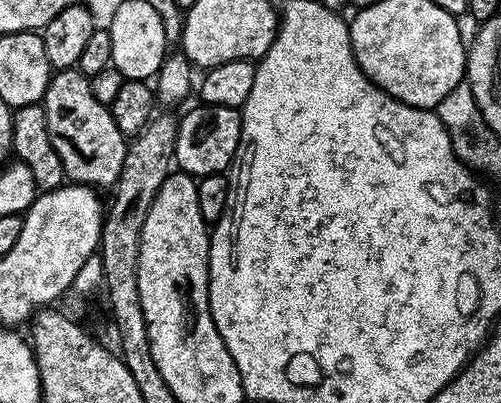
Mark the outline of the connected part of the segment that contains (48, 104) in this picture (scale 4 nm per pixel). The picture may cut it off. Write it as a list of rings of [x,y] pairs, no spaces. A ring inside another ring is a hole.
[[[76,69],[57,70],[51,76],[45,90],[42,106],[46,113],[50,141],[54,145],[54,153],[58,153],[58,157],[62,161],[65,176],[76,185],[93,189],[115,188],[118,177],[122,173],[122,161],[126,161],[129,140],[118,129],[118,125],[114,125],[111,110],[105,104],[100,103],[98,97],[94,97],[89,76],[80,74]]]

